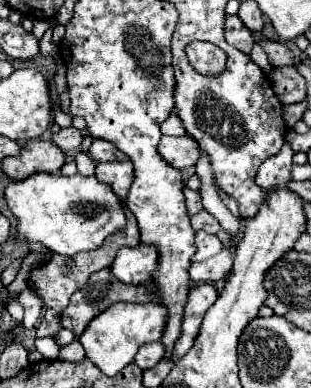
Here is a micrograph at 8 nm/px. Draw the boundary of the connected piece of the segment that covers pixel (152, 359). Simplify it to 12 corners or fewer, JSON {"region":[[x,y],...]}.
{"region":[[145,343],[135,363],[145,371],[165,355],[161,343]]}

